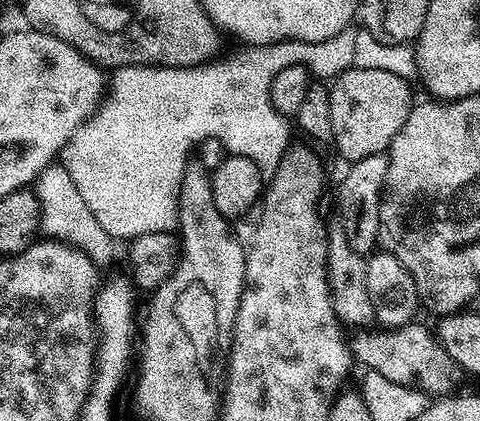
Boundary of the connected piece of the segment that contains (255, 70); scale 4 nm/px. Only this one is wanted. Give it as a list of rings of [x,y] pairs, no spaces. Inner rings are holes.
[[[347,28],[319,42],[286,38],[283,42],[273,42],[271,46],[253,46],[247,49],[247,54],[231,62],[212,60],[204,66],[117,67],[113,71],[112,85],[100,112],[85,122],[68,140],[61,152],[60,164],[72,176],[81,199],[88,204],[97,223],[115,240],[133,240],[148,232],[173,231],[178,225],[178,193],[182,177],[199,144],[209,138],[220,140],[227,155],[239,154],[252,160],[252,164],[262,170],[263,179],[273,179],[292,142],[290,126],[286,123],[289,122],[287,115],[279,112],[272,104],[272,80],[276,80],[282,69],[292,68],[292,64],[308,67],[311,75],[318,80],[339,78],[345,70],[353,67],[356,34],[357,29]]]

